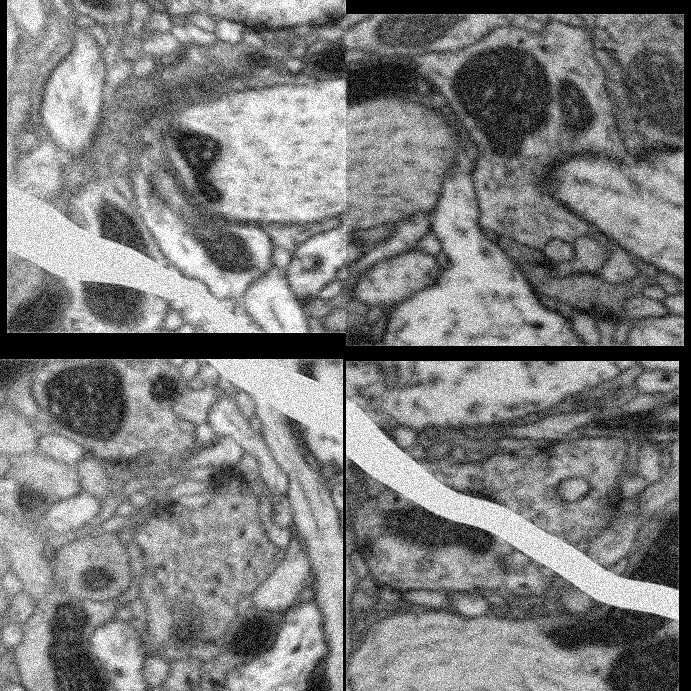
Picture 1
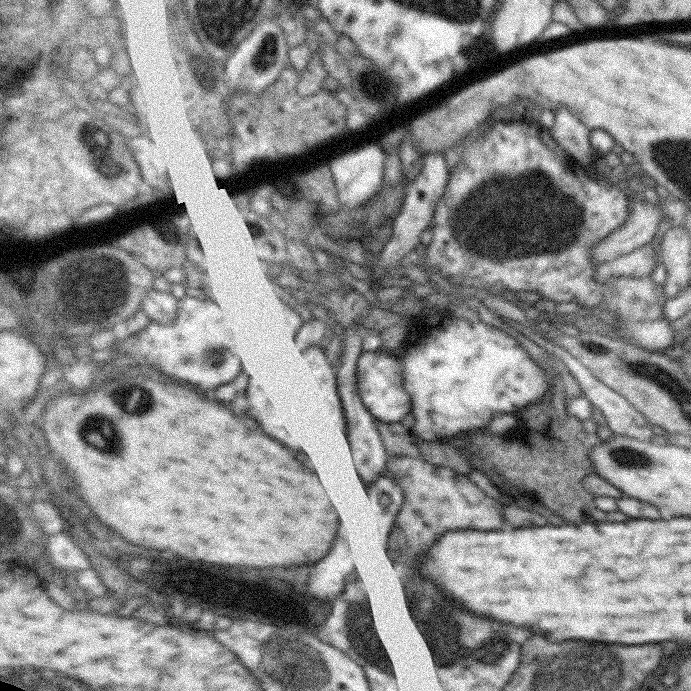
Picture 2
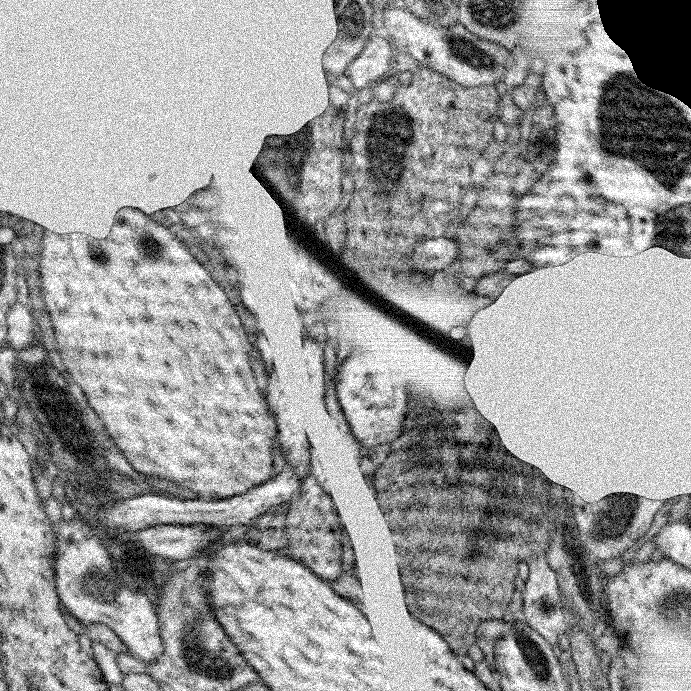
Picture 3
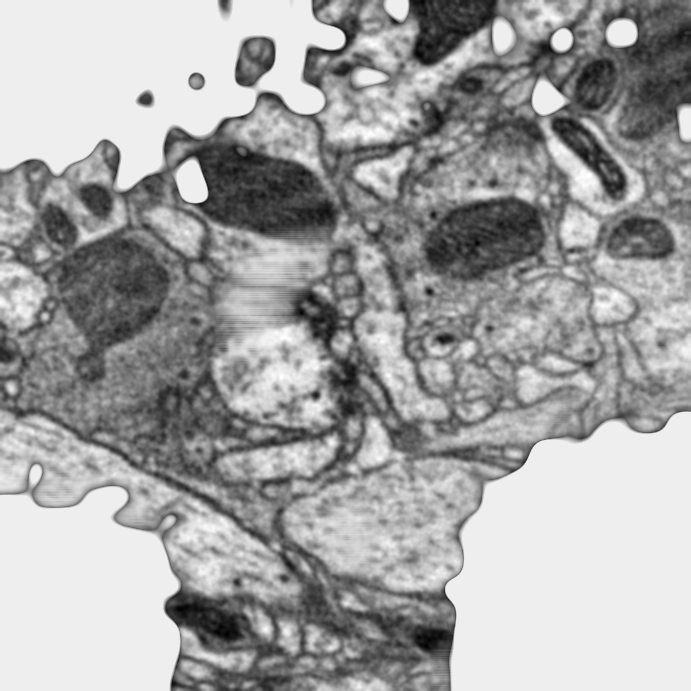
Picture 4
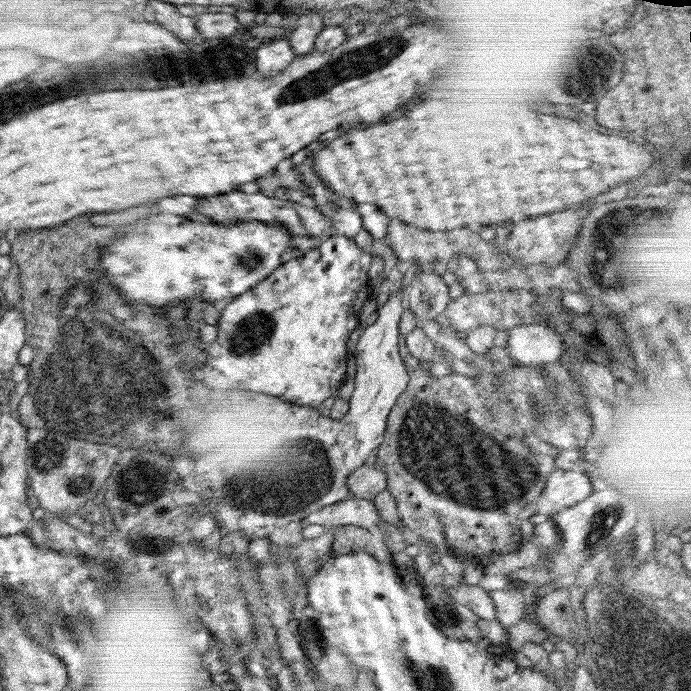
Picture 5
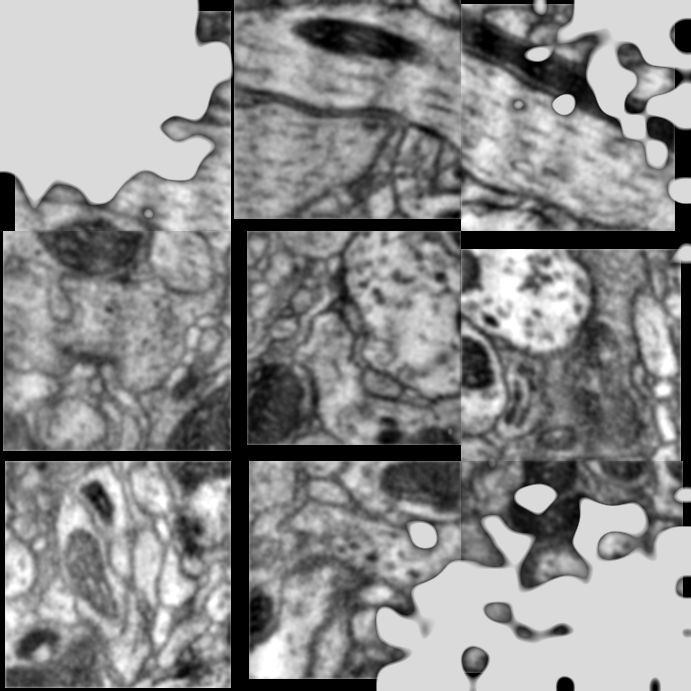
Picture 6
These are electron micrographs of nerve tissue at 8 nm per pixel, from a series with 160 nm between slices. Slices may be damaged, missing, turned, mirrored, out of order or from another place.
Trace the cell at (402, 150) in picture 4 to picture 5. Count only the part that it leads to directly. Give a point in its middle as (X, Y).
(353, 511)

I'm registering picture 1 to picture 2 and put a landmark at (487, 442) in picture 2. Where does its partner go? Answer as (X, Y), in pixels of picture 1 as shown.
(544, 293)

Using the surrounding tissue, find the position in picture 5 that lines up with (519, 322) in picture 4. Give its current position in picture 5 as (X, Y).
(517, 390)

